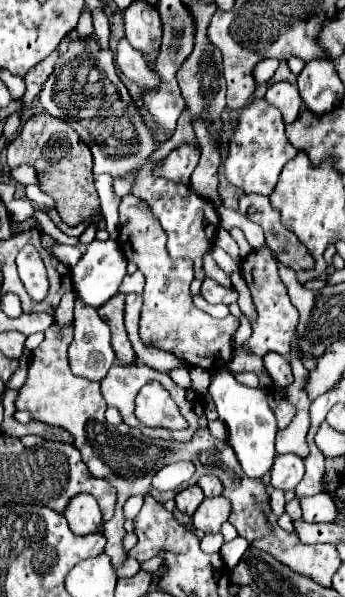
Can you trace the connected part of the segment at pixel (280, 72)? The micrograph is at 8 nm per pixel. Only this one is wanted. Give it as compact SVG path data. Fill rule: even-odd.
M280 62L279 67L272 78L268 80L268 86L270 86L270 84L274 84L276 81L290 80L290 82L296 82L296 76L288 70L286 62ZM272 78L274 78L274 80L272 80Z

